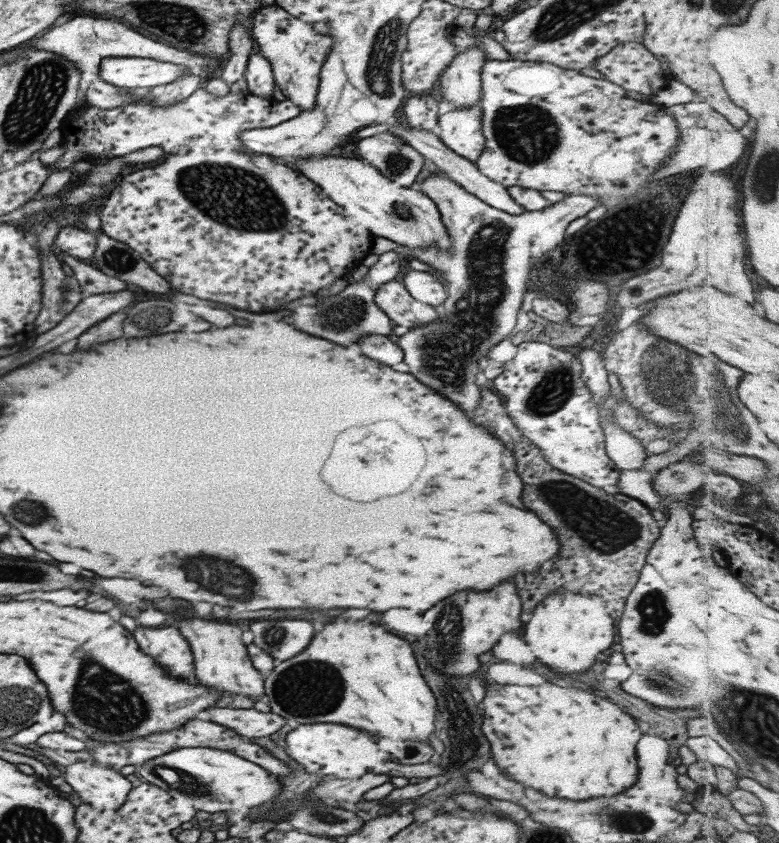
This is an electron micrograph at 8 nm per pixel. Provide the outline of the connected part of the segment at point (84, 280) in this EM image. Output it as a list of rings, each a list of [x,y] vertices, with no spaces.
[[[70,254],[62,255],[63,262],[73,270],[73,276],[80,283],[84,293],[88,295],[120,292],[126,290],[128,282],[120,278],[112,278],[96,268],[93,263],[82,262]]]

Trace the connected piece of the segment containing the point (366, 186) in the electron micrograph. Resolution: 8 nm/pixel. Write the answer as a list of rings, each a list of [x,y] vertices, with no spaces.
[[[322,156],[296,161],[302,174],[339,204],[346,214],[357,218],[374,237],[388,238],[408,248],[447,247],[447,228],[436,203],[416,188],[398,186],[376,167],[356,158]]]

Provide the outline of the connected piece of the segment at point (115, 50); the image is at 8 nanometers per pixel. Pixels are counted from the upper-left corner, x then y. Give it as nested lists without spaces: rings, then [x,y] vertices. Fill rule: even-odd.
[[[77,16],[66,23],[51,27],[30,40],[29,47],[50,52],[57,55],[65,56],[65,59],[71,60],[73,65],[81,72],[78,94],[78,105],[86,102],[85,92],[90,84],[100,81],[98,74],[99,66],[103,58],[108,57],[140,57],[151,58],[162,62],[171,62],[172,64],[180,64],[191,68],[194,72],[203,73],[206,69],[213,69],[220,63],[220,59],[215,60],[206,55],[197,55],[185,50],[171,47],[166,42],[154,41],[146,36],[136,32],[129,26],[118,21],[110,19],[99,19],[91,16]]]

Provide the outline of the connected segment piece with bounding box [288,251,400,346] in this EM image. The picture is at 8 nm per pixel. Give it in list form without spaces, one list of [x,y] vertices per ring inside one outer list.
[[[396,251],[383,253],[378,262],[369,268],[367,276],[360,283],[349,284],[340,293],[322,297],[316,306],[304,305],[304,308],[292,308],[292,312],[288,312],[288,322],[302,332],[308,332],[312,336],[320,336],[344,346],[354,344],[356,340],[368,334],[388,336],[392,330],[390,328],[392,323],[388,320],[388,315],[384,314],[384,311],[380,310],[375,303],[375,292],[384,283],[394,280],[399,272],[398,253]]]

